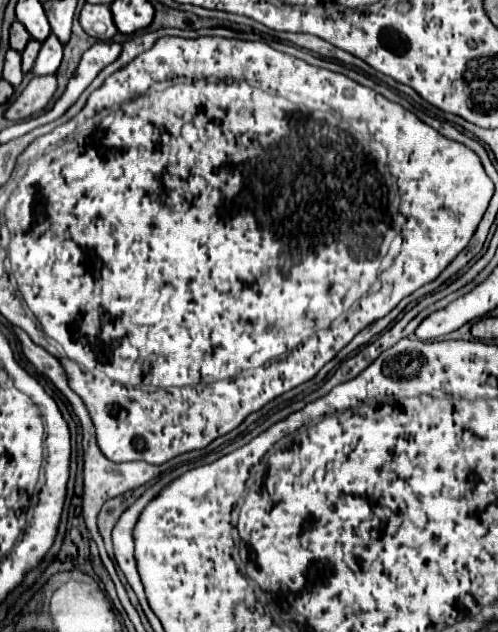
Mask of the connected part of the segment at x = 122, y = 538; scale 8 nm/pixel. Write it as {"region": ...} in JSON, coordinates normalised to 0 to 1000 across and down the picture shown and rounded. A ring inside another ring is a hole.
{"region":[[[303,769],[243,813],[243,820],[235,823],[231,835],[227,835],[227,873],[231,873],[231,889],[243,899],[243,905],[251,908],[259,927],[267,930],[267,937],[279,946],[279,956],[287,962],[287,968],[299,968],[299,956],[291,949],[291,937],[283,927],[283,915],[271,896],[271,883],[267,883],[267,851],[263,851],[263,839],[283,813],[283,807],[295,801],[295,794],[303,794]]]}

